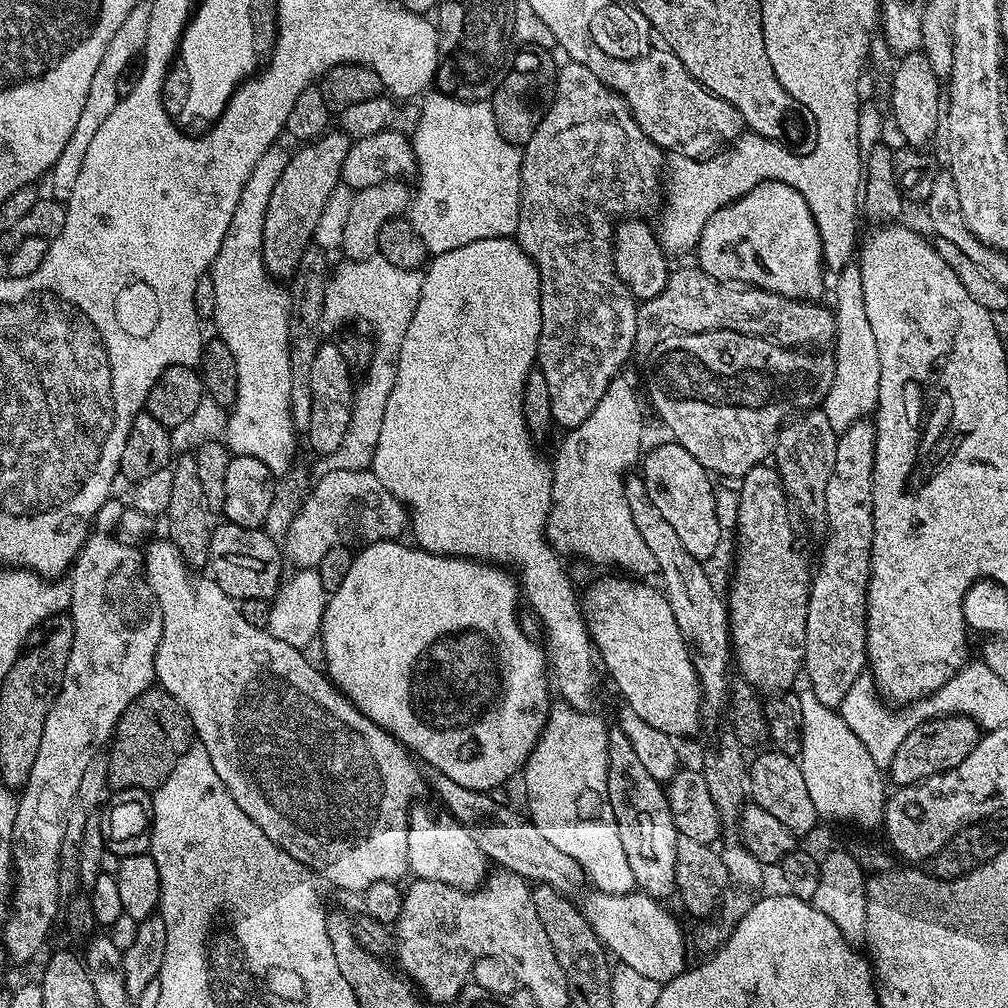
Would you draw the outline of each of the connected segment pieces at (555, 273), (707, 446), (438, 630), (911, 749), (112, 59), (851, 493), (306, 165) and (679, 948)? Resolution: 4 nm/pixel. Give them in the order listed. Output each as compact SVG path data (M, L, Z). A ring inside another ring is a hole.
M571 62L565 63L565 68L562 67L556 74L556 87L552 93L552 102L548 106L548 111L544 113L542 122L534 130L534 134L529 138L522 148L522 159L520 162L520 213L518 214L518 226L516 227L515 240L522 246L522 250L526 250L526 254L531 260L536 263L536 269L540 275L540 309L542 310L542 330L540 337L536 343L536 361L535 367L542 374L542 378L546 378L546 387L550 389L550 410L552 411L552 419L557 425L561 424L561 429L567 430L569 428L576 428L582 422L586 422L586 418L590 418L590 414L594 412L594 406L598 406L598 402L602 400L602 394L606 394L606 390L610 386L610 382L616 376L621 375L625 371L624 363L628 359L633 359L634 349L636 347L636 317L638 315L638 301L636 297L630 294L630 290L624 287L624 283L618 278L616 267L614 266L614 258L612 257L612 241L614 239L614 225L625 218L644 218L647 217L647 212L659 209L662 204L662 181L666 176L666 160L664 164L664 156L666 157L665 149L659 148L654 141L646 138L646 134L642 130L642 126L638 126L638 122L634 118L634 114L630 110L630 106L625 102L620 95L612 88L607 88L602 81L594 74L590 74L590 70L586 70L586 66L581 64L573 64Z
M683 332L681 336L671 336L654 346L646 364L648 396L661 422L672 431L671 439L690 450L704 471L716 478L743 478L754 466L765 463L780 427L797 410L820 406L835 376L835 356L827 351L783 348L770 340L737 332Z
M399 539L380 540L376 544L363 545L353 555L352 565L338 590L331 593L322 618L318 644L324 647L326 675L359 712L366 714L382 730L386 730L398 743L403 744L413 757L430 767L436 767L451 781L470 790L491 793L499 784L504 784L512 775L523 769L529 754L538 742L540 732L548 720L548 688L550 692L550 665L543 647L539 648L516 621L516 603L522 600L517 577L511 571L482 560L461 559L458 556L443 556L430 553L411 543L400 544Z
M935 716L910 730L910 734L902 738L902 746L894 750L894 758L888 763L887 775L890 780L892 775L893 785L896 786L919 784L932 775L958 766L974 750L981 735L980 725L975 724L969 716Z
M142 2L126 14L126 22L118 26L118 31L110 38L110 46L106 46L106 54L102 54L102 62L98 62L98 71L94 73L94 79L90 82L90 94L86 94L86 106L82 106L82 115L78 118L78 123L74 125L74 134L70 134L70 142L66 142L66 147L62 154L58 154L58 162L54 162L50 173L52 179L51 199L66 202L70 198L70 190L74 190L74 181L78 179L78 174L82 170L82 161L86 158L86 149L90 147L90 142L94 139L94 134L102 122L106 122L106 117L110 110L122 99L116 93L118 86L118 74L122 74L123 68L127 64L133 63L143 53L146 46L146 34L150 34L150 10L151 3Z
M865 418L853 422L836 438L838 454L834 454L834 471L830 473L830 482L826 482L826 506L824 507L823 523L828 524L828 533L824 536L824 549L820 552L820 565L815 565L812 577L812 587L808 589L808 613L806 614L806 646L804 647L803 675L808 675L807 687L822 702L822 706L839 709L842 698L854 686L859 676L865 675L868 663L866 650L866 610L868 609L868 583L870 582L870 562L872 561L872 543L874 542L874 446L876 445L876 426L871 419Z
M329 130L323 136L317 136L314 142L305 143L297 152L293 151L286 162L286 170L282 170L282 178L274 186L270 194L270 206L266 206L266 218L262 226L264 239L264 264L268 267L268 275L273 278L291 278L296 274L302 254L313 243L312 235L324 216L324 207L336 187L341 187L342 166L346 162L346 154L350 154L350 146L354 143L351 136L339 130Z
M595 890L589 893L584 904L582 903L584 918L596 937L603 942L605 949L619 963L630 966L630 970L638 970L638 974L643 974L662 986L689 967L688 944L684 941L684 932L680 929L679 922L660 908L661 901L639 890L626 894Z

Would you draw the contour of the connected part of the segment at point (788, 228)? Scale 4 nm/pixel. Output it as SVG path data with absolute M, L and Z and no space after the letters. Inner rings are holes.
M764 180L733 204L710 214L700 240L696 243L694 256L695 259L700 259L697 260L699 268L715 280L755 286L795 300L819 301L824 292L826 269L818 226L814 222L814 216L810 214L810 206L806 206L806 198L802 198L798 190L786 186L784 182Z

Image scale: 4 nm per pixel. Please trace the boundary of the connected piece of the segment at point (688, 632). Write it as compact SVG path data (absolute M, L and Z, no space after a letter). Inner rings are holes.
M632 474L625 479L626 502L630 502L630 514L634 517L634 526L638 526L638 534L642 534L646 546L650 546L650 550L654 553L658 580L661 580L659 583L662 585L664 597L666 602L670 602L670 610L674 613L674 622L678 622L678 630L682 630L682 638L688 647L694 670L698 674L701 698L700 715L705 721L716 720L722 716L726 708L726 699L730 687L728 668L730 672L730 665L734 660L732 634L728 631L728 605L721 589L719 592L712 585L712 580L708 577L707 570L704 569L707 567L698 558L694 558L694 554L690 554L690 550L686 550L686 546L682 546L682 541L679 540L678 533L674 531L674 526L670 526L670 522L666 522L666 518L662 518L658 506L654 502L650 502L647 483L639 475L636 476Z

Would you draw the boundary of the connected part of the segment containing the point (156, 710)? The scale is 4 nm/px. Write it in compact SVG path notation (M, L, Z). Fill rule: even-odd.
M153 686L130 702L128 709L120 715L118 735L111 741L108 758L109 789L146 788L155 790L178 766L178 758L194 743L190 718L178 706L169 692Z

